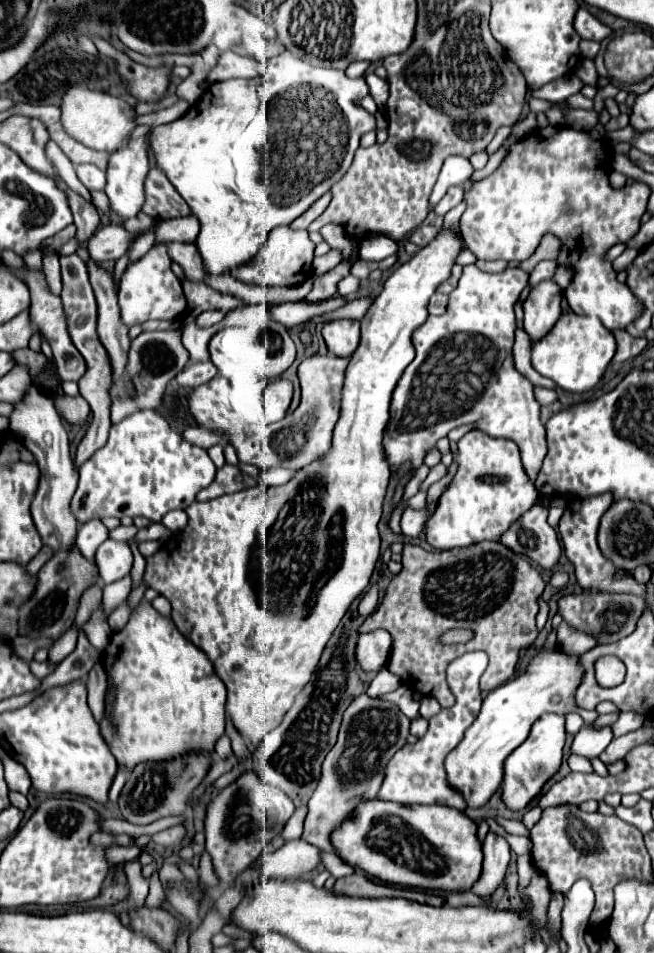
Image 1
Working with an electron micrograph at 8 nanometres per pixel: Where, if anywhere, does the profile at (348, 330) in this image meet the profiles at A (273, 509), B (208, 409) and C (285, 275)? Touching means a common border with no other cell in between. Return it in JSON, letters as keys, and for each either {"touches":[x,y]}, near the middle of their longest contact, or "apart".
{"A":{"touches":[359,340]},"B":{"touches":[338,356]},"C":"apart"}

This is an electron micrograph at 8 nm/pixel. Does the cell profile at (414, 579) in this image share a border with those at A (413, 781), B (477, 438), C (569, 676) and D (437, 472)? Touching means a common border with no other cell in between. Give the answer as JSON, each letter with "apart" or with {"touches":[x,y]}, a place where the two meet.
{"A":{"touches":[479,678]},"B":{"touches":[464,546]},"C":{"touches":[501,684]},"D":"apart"}

